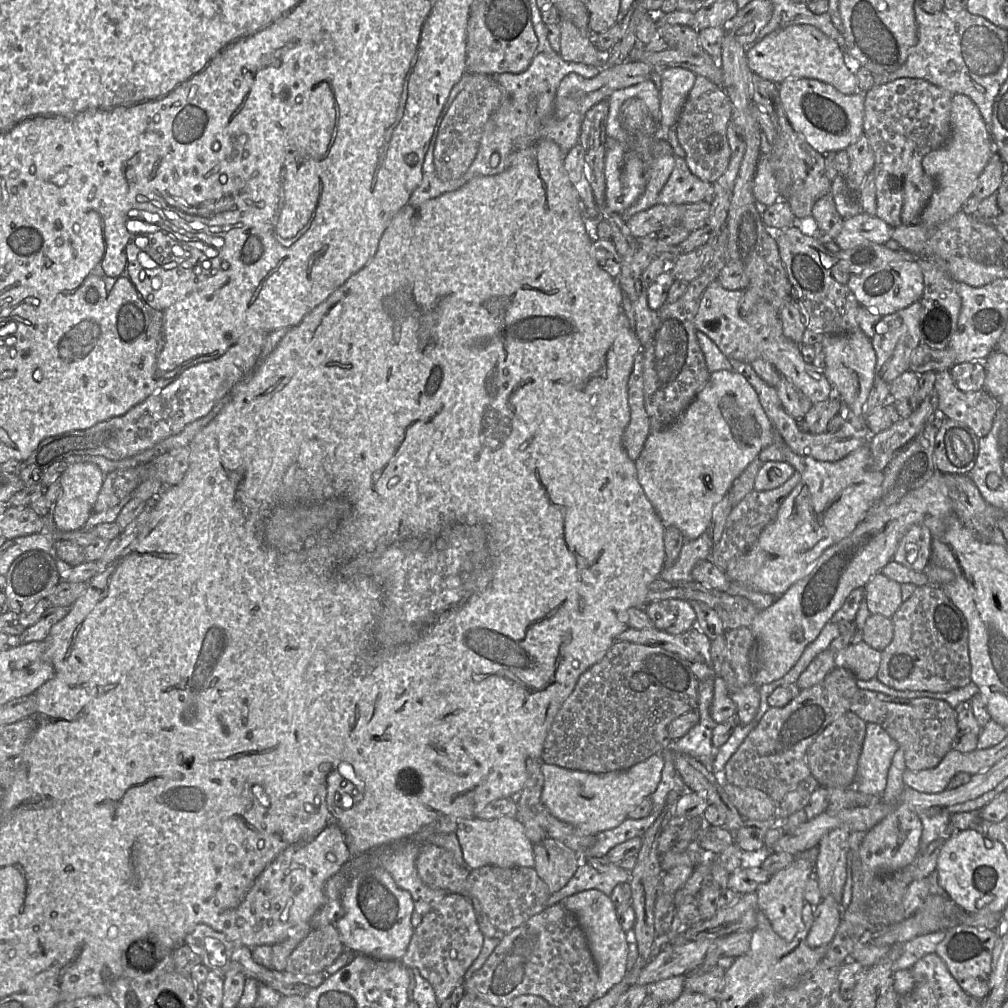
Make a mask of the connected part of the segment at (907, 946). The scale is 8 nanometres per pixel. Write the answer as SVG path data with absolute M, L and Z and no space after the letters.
M947 930L914 937L901 946L901 955L892 964L893 972L910 969L920 958L936 951L937 945L944 939Z

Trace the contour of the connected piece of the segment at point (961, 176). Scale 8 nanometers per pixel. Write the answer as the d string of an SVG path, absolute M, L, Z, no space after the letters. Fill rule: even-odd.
M953 95L950 139L944 146L927 153L922 159L922 167L935 181L936 188L923 209L919 222L925 226L939 225L961 211L965 201L973 196L979 176L995 153L995 141L977 105L966 95Z

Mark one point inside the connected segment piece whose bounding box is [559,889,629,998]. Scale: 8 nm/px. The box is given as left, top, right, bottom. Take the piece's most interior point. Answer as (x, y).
(596, 913)

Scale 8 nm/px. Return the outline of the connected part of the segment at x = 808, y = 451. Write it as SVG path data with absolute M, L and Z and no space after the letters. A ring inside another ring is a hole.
M780 406L777 412L774 412L773 426L794 453L826 462L835 462L846 457L859 447L869 443L871 436L866 417L858 416L850 409L844 419L843 426L837 432L826 431L821 434L804 432L800 429L796 419L790 416L783 406Z

